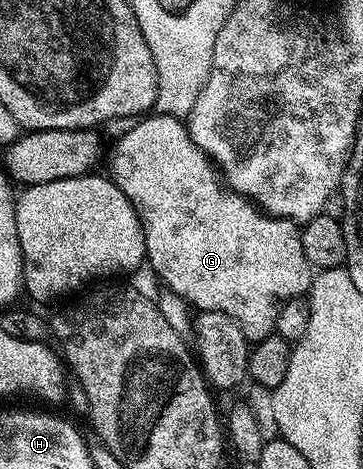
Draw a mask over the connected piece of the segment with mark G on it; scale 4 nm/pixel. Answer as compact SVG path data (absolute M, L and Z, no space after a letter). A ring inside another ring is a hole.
M148 114L137 119L133 128L128 128L116 140L116 145L112 148L112 157L108 160L107 175L130 198L134 210L140 219L140 225L144 227L144 254L147 267L152 267L156 271L156 276L165 284L167 291L173 296L181 296L187 304L200 312L221 312L231 318L242 330L242 334L250 342L265 340L276 331L278 314L282 311L282 306L291 300L299 300L311 289L314 279L314 269L312 263L306 258L302 251L302 238L300 228L293 221L283 220L281 216L269 216L267 212L261 210L253 204L247 196L241 196L238 192L233 192L227 187L218 171L215 163L208 159L208 155L190 138L188 125L179 116L162 116L159 114Z

